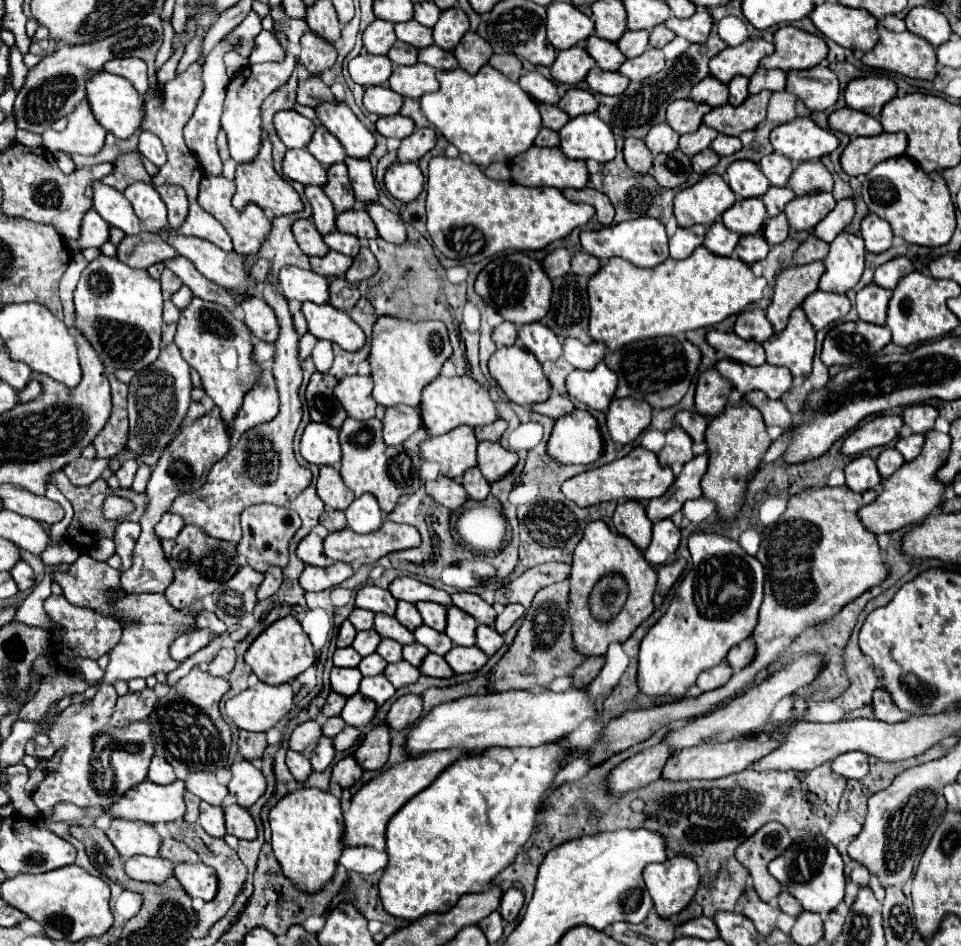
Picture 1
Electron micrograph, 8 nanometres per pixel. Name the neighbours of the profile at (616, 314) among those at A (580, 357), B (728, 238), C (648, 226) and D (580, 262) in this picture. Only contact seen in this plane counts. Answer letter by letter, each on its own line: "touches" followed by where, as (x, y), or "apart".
A: touches (603, 343)
B: touches (715, 253)
C: touches (633, 263)
D: touches (596, 271)

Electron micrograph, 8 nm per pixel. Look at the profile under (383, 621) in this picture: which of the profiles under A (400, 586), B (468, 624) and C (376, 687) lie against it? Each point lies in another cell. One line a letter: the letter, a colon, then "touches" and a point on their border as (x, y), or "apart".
A: apart
B: apart
C: apart

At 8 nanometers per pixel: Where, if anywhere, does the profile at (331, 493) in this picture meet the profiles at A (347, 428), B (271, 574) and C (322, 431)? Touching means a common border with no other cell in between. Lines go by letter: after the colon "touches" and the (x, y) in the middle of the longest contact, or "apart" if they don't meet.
A: touches (345, 483)
B: apart
C: touches (329, 465)

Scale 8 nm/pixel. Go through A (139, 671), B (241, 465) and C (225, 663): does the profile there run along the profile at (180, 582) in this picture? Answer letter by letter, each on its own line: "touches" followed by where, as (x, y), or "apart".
A: touches (176, 607)
B: touches (210, 535)
C: apart

